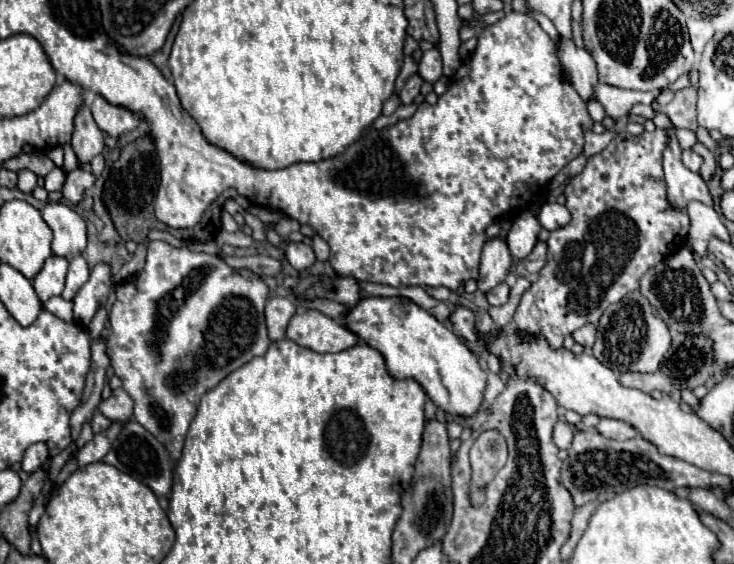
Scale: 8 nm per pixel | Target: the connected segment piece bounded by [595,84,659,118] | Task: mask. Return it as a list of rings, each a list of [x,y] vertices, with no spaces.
[[[597,84],[595,86],[595,100],[599,100],[605,106],[605,112],[611,118],[621,118],[629,114],[629,108],[633,104],[651,104],[657,98],[657,90],[653,92],[635,92],[625,88],[615,88],[609,84]]]

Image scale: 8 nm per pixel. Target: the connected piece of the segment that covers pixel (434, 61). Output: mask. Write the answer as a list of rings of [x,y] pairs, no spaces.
[[[431,48],[431,50],[423,52],[417,74],[423,80],[429,80],[429,82],[437,82],[441,78],[441,54],[439,54],[437,48]]]

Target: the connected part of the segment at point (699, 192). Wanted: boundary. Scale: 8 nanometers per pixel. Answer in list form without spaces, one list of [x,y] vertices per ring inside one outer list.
[[[667,128],[667,148],[663,150],[663,170],[667,182],[667,196],[673,206],[687,206],[691,200],[713,204],[703,178],[681,164],[681,146],[675,136],[675,128]]]

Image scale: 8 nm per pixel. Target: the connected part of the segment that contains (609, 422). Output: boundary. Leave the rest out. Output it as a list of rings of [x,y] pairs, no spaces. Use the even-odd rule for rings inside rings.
[[[601,418],[597,424],[597,432],[601,436],[613,438],[613,440],[629,440],[637,436],[637,430],[631,428],[629,424],[621,422],[621,420],[613,420],[613,418]]]

